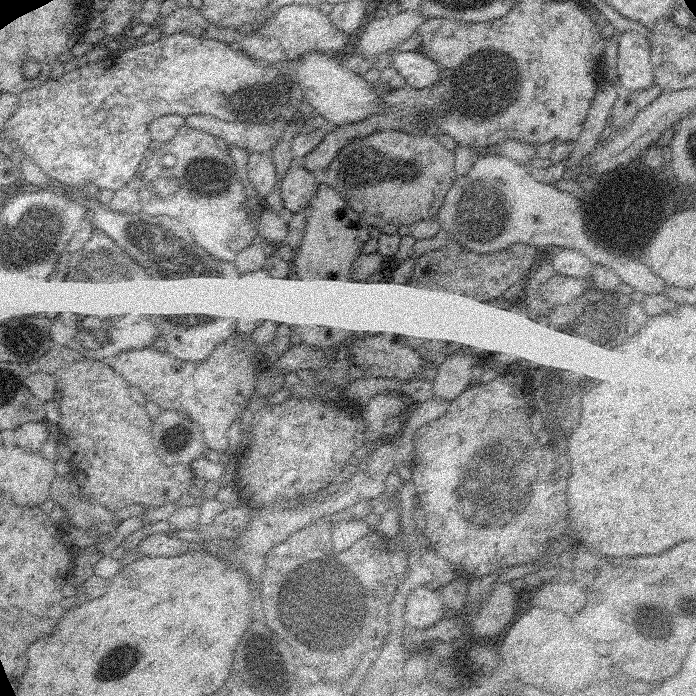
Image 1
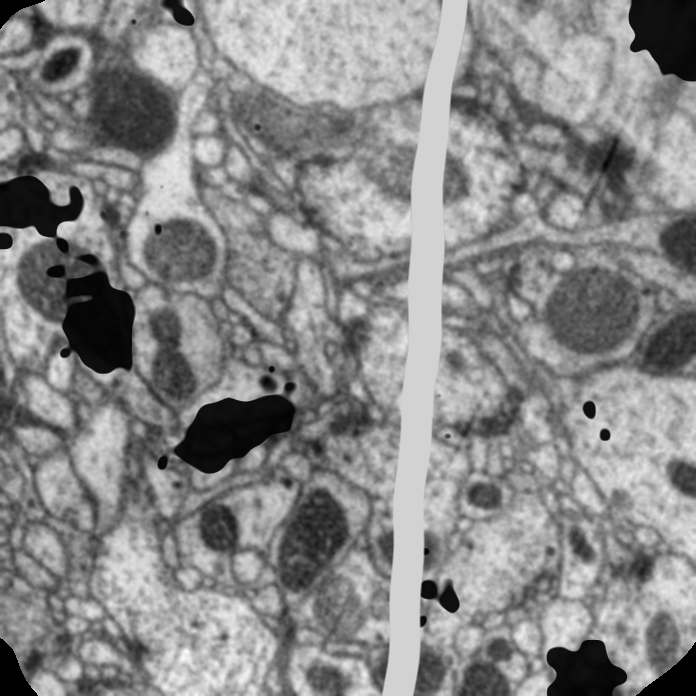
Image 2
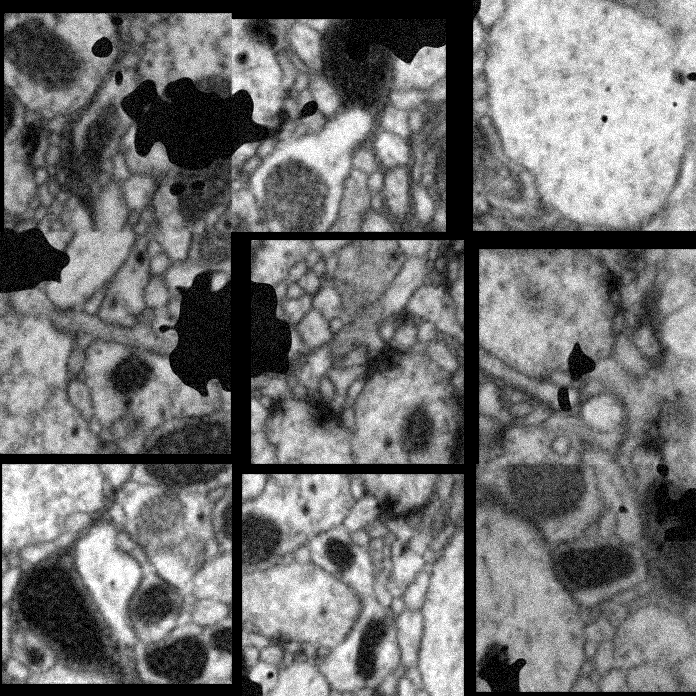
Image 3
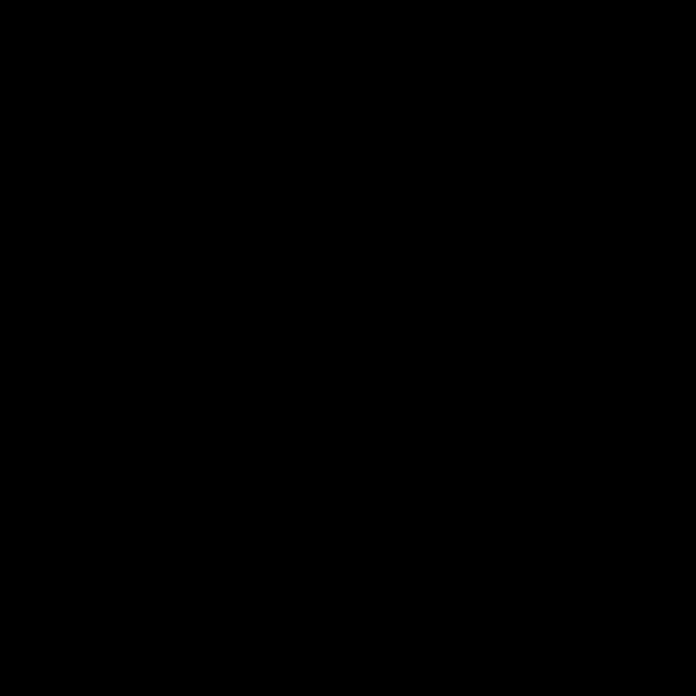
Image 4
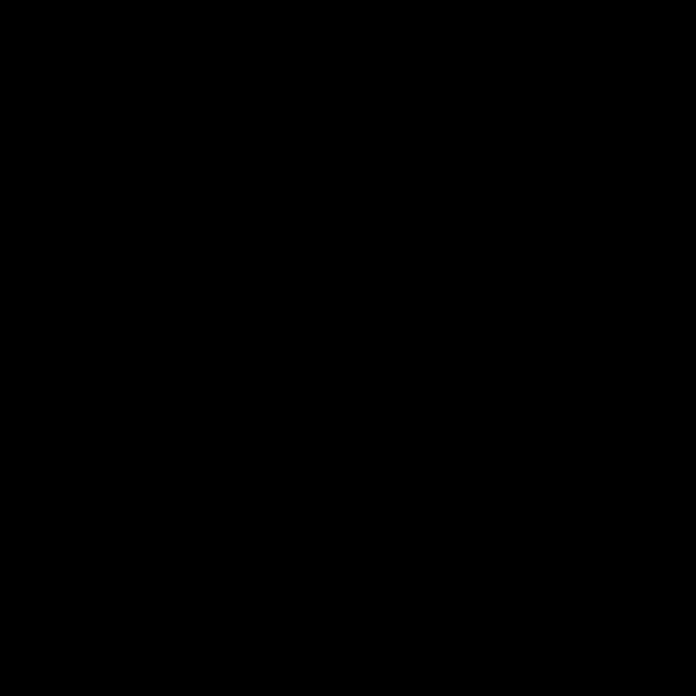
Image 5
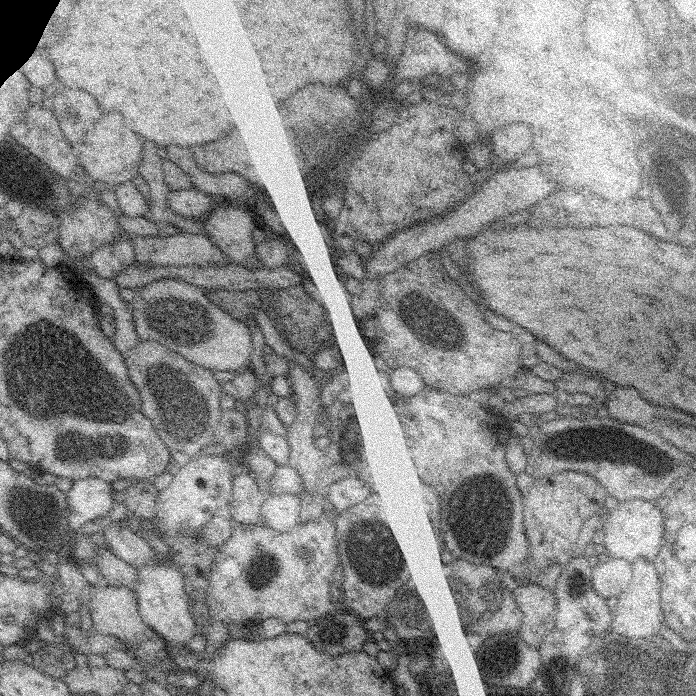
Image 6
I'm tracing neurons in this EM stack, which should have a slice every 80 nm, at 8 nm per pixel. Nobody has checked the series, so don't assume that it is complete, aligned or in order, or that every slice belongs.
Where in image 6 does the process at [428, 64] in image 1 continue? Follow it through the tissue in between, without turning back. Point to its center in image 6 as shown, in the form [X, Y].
[91, 498]

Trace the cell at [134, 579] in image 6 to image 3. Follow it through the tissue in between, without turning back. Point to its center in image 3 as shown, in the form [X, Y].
[78, 226]

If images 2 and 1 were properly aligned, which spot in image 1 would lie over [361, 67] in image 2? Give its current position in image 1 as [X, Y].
[609, 462]

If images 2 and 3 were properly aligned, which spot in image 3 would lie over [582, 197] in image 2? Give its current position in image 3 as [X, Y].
[624, 416]

